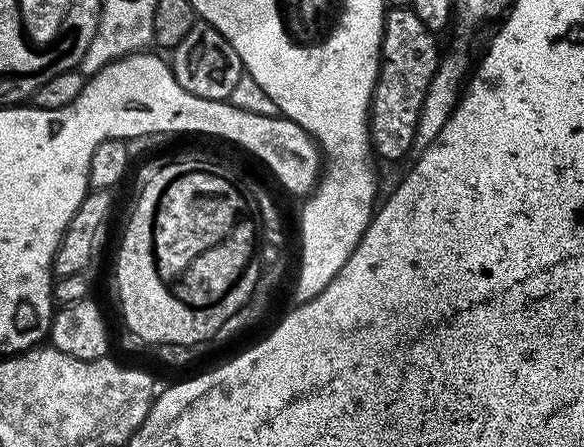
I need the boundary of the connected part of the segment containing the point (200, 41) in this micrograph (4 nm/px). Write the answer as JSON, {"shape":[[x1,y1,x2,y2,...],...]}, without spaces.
{"shape":[[200,20,172,50,171,65,175,80,179,80,183,89,200,98,216,102,228,100,235,84,239,84,243,73,239,52,235,52,235,48,231,48,228,40,214,26]]}

